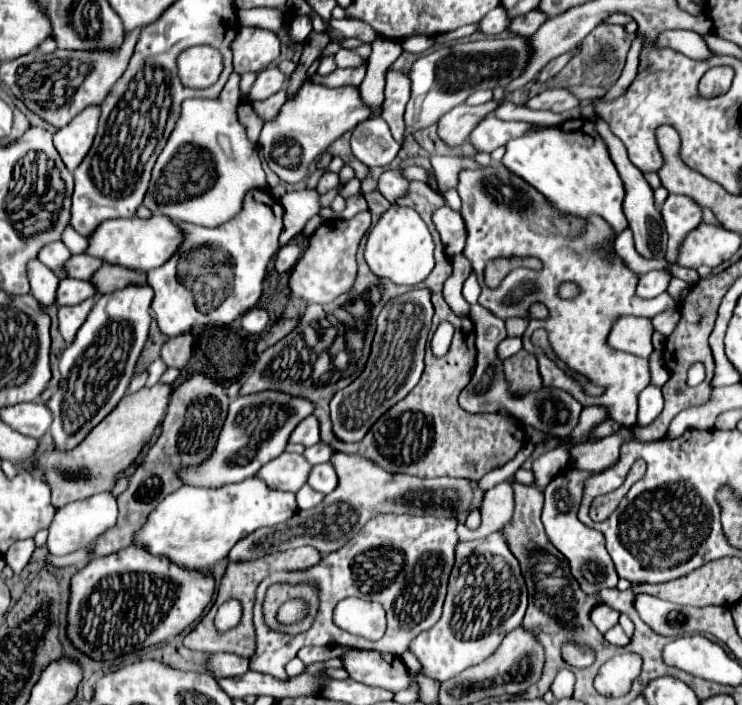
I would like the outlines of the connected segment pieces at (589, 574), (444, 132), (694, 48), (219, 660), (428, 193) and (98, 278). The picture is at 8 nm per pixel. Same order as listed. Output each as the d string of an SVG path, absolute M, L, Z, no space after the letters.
M564 469L548 487L544 489L546 503L544 503L544 513L542 513L542 523L544 529L556 549L564 553L564 557L570 563L570 569L580 583L584 593L598 593L600 589L614 587L618 581L614 563L604 547L604 535L596 529L586 527L578 519L578 505L582 503L582 493L584 493L584 481L588 481L590 475L580 475L576 469Z
M458 105L452 111L448 111L444 117L440 117L438 137L448 147L458 147L468 139L470 131L480 123L480 119L482 119L482 113L478 107Z
M682 29L664 31L656 39L654 47L670 47L670 49L674 49L674 51L690 57L690 59L708 59L708 57L712 57L704 39L694 31L682 31Z
M212 653L206 659L206 669L216 677L236 677L248 671L248 659L246 657L238 657L232 653Z
M412 181L408 195L412 195L412 201L410 201L410 197L404 197L404 199L398 199L396 203L412 205L412 209L440 209L446 205L446 201L442 199L440 193L432 191L426 183L420 183L420 181Z
M104 265L96 271L92 277L92 283L96 283L96 289L100 295L112 293L116 289L124 289L128 285L146 285L146 273L138 273L134 269L126 269L120 265Z

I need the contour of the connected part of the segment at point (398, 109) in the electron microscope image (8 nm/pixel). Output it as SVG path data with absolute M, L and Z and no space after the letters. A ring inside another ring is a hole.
M388 71L386 73L386 99L382 119L390 123L392 135L398 143L404 143L404 107L410 97L410 79L404 73Z

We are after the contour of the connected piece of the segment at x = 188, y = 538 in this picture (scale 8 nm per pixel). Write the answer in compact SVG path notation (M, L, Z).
M248 477L240 483L230 483L218 489L206 489L206 487L180 487L178 491L170 493L148 517L148 523L136 533L138 545L146 547L152 555L166 555L178 565L184 565L188 569L200 569L208 571L216 561L224 559L228 551L234 547L234 543L248 533L260 529L260 527L272 527L278 523L288 521L292 515L296 515L296 493L288 491L272 491L262 479Z

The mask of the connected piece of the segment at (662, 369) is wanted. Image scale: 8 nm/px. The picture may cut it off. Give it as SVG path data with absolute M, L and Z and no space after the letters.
M654 351L650 357L650 371L652 371L652 383L662 387L668 381L668 369L664 363L664 357L660 351Z

